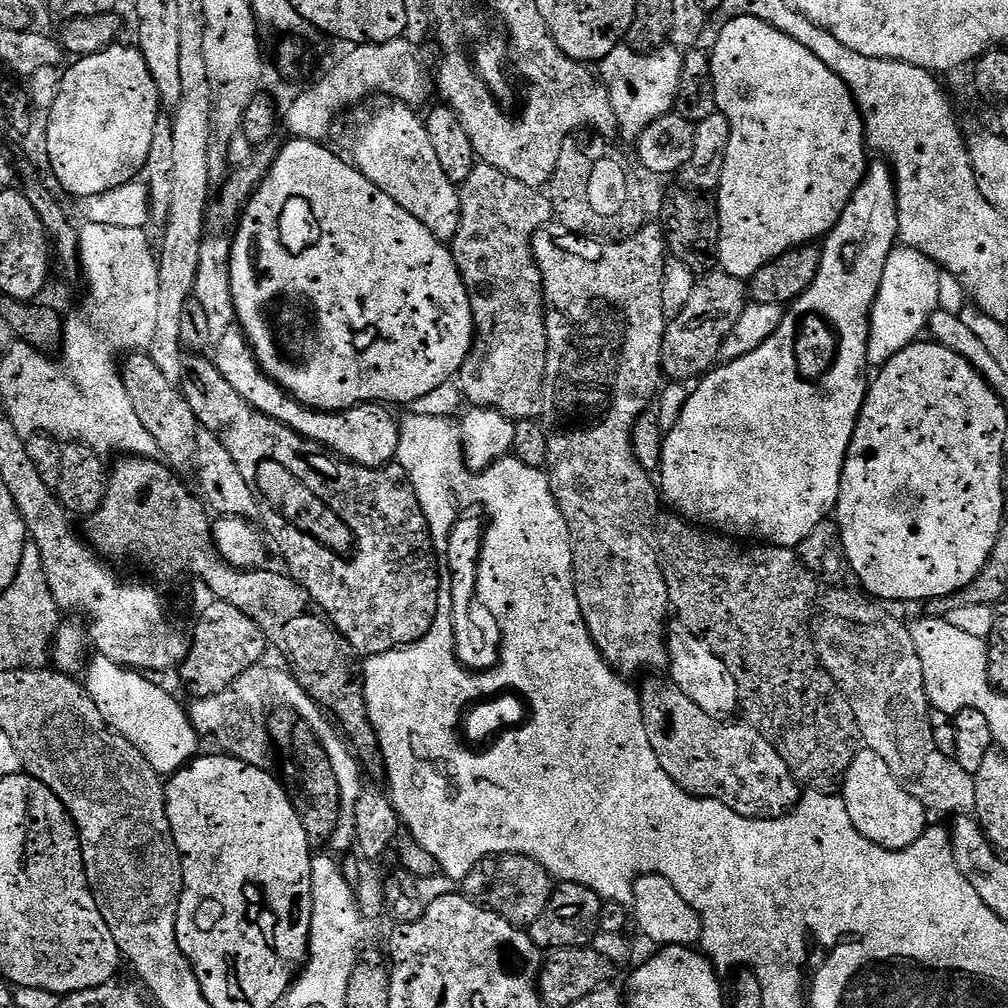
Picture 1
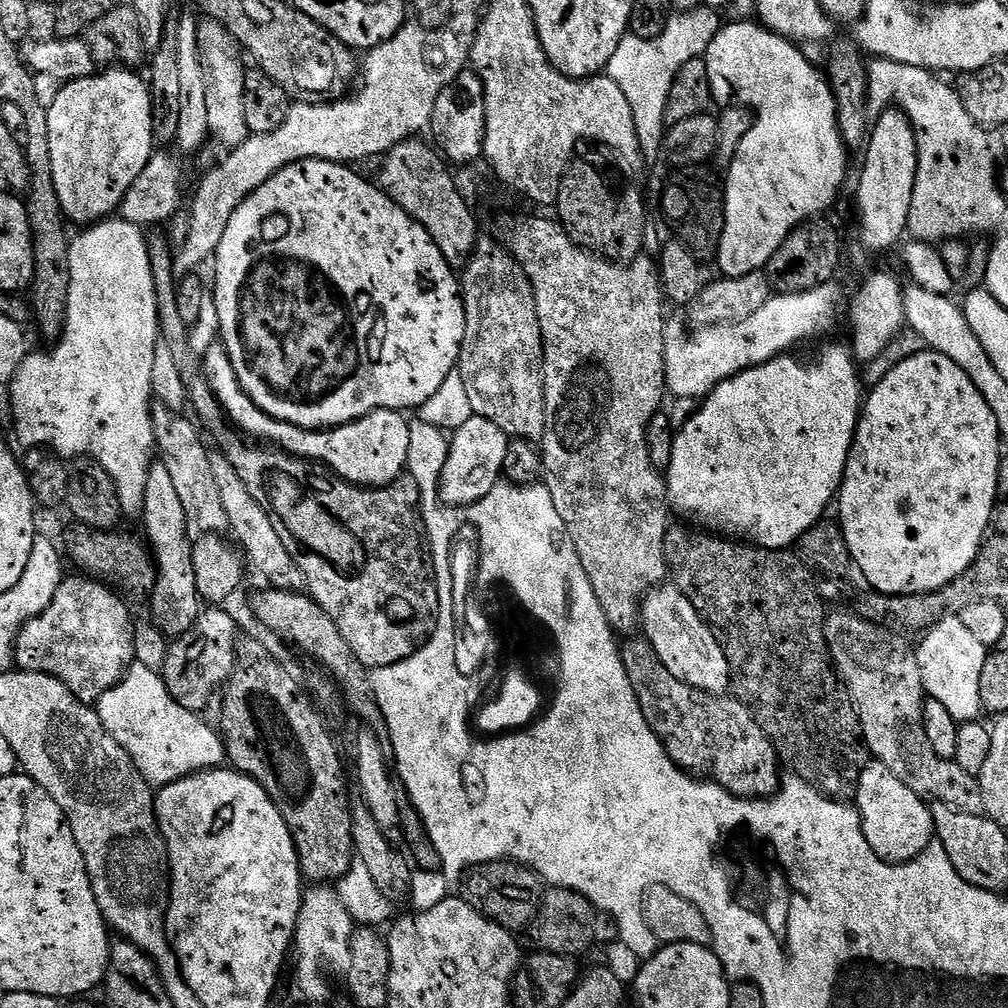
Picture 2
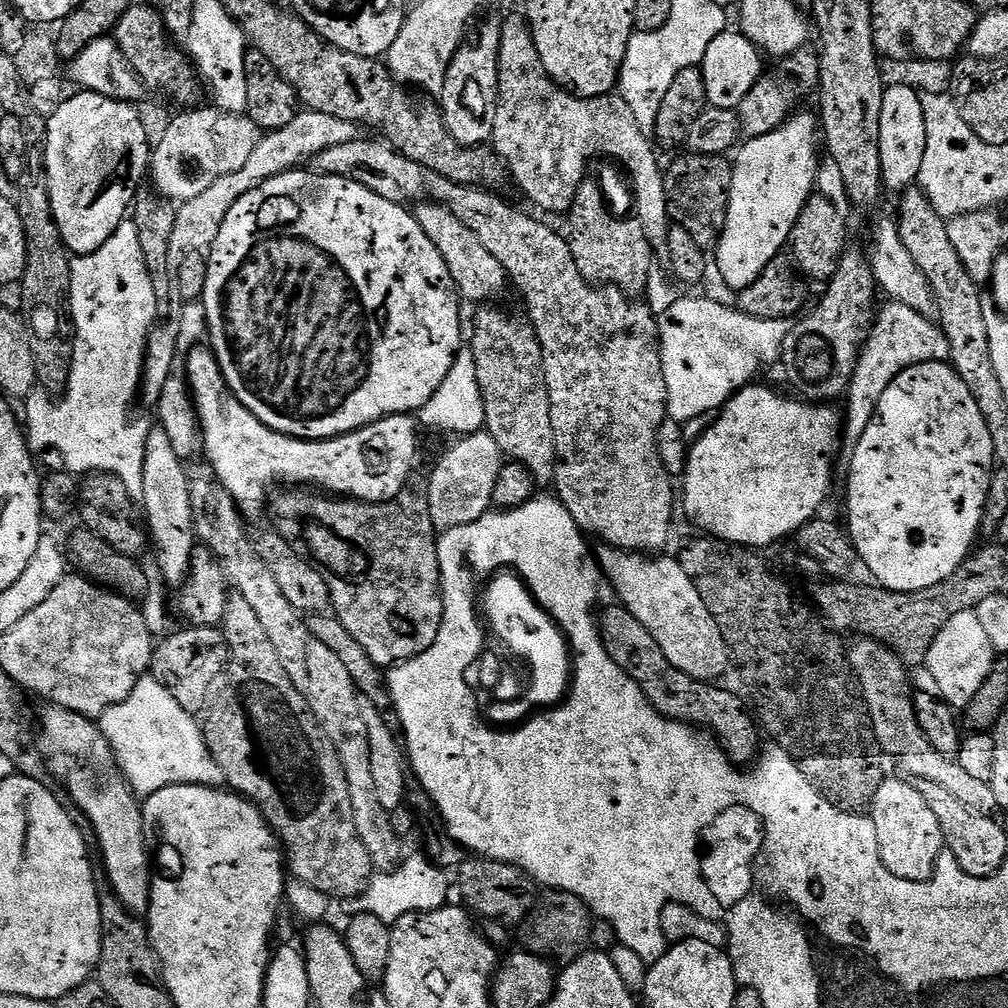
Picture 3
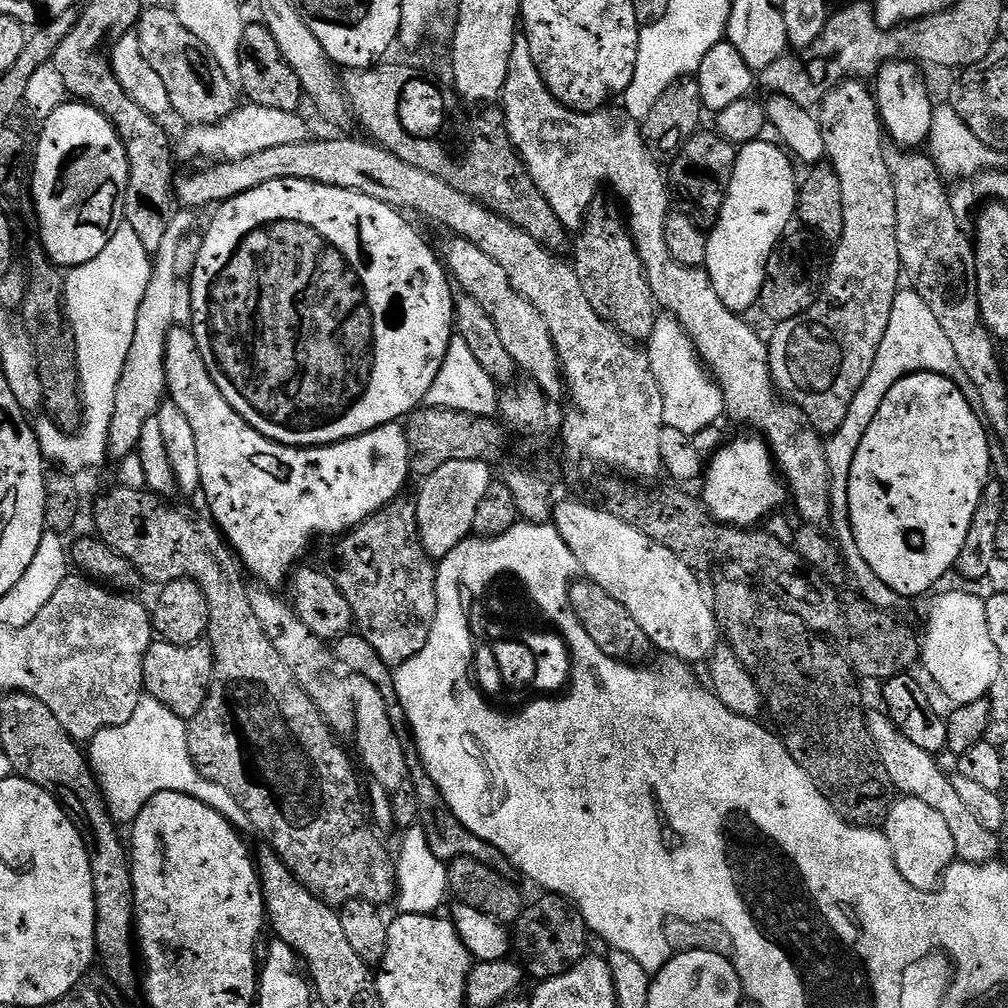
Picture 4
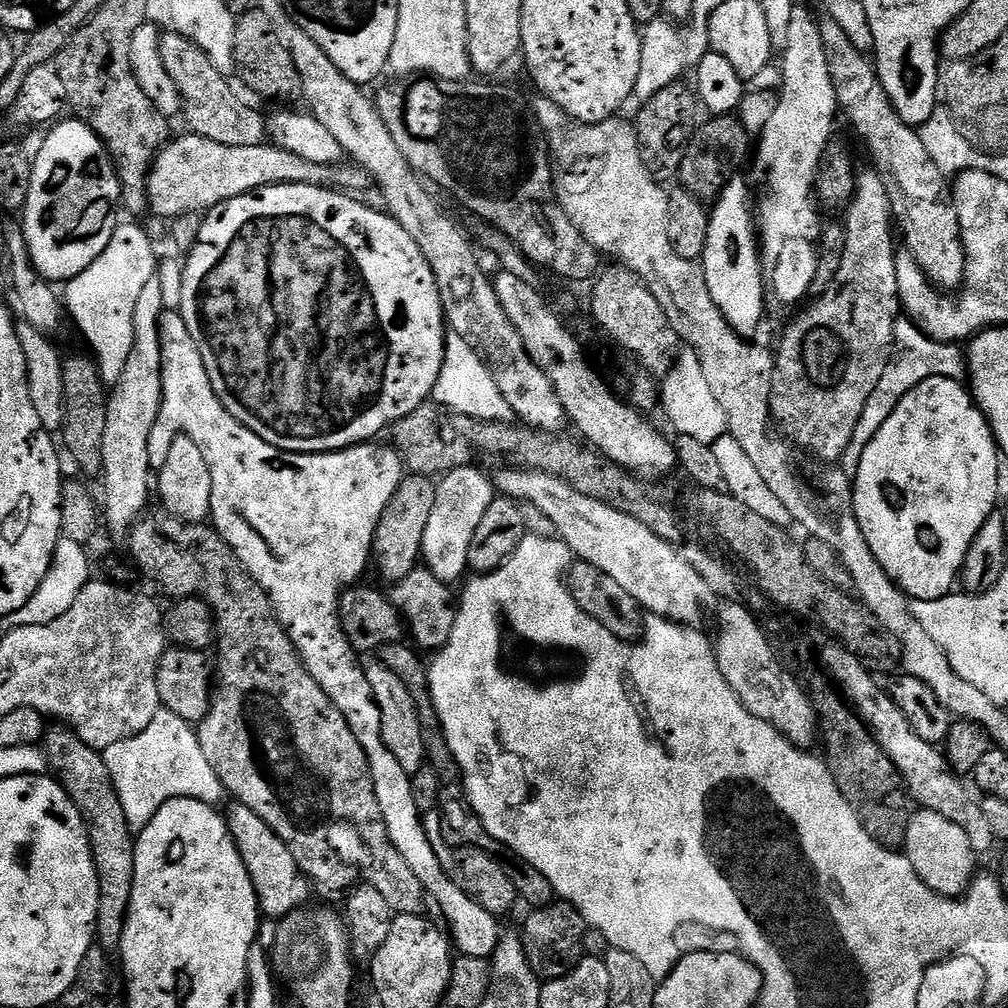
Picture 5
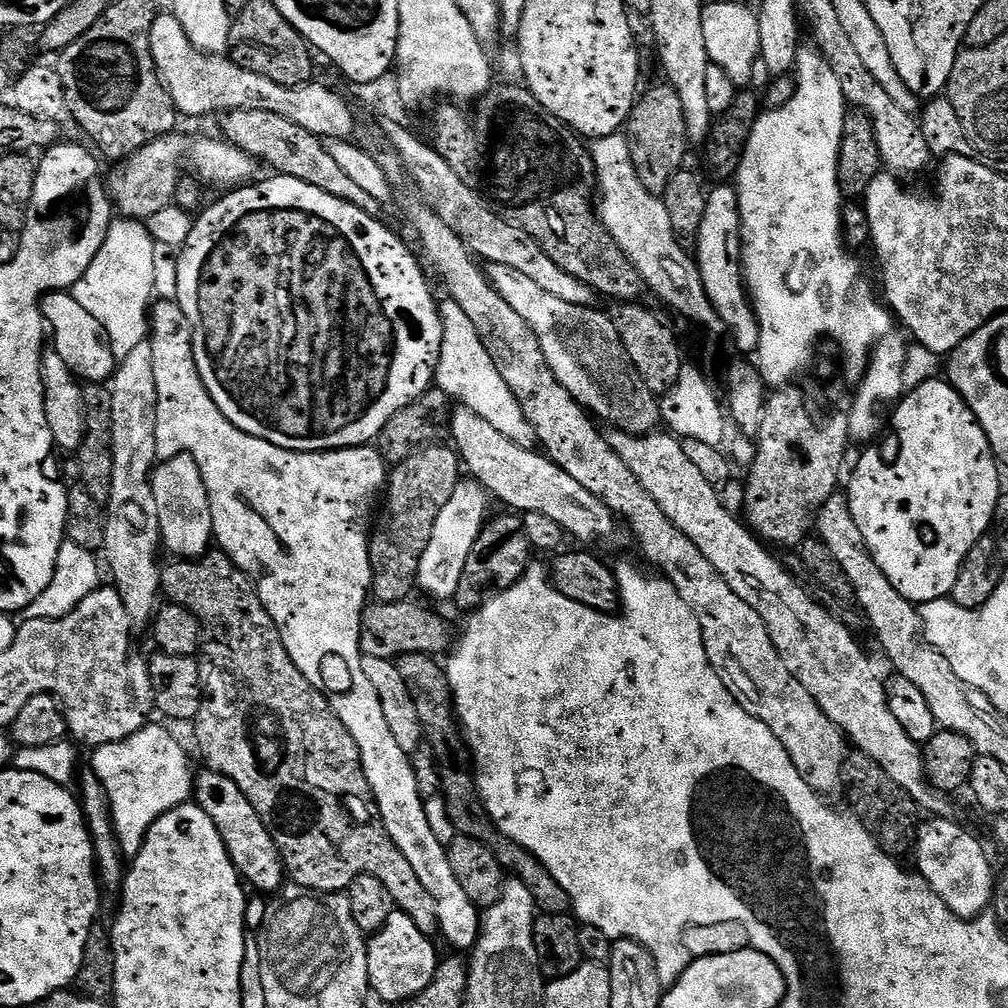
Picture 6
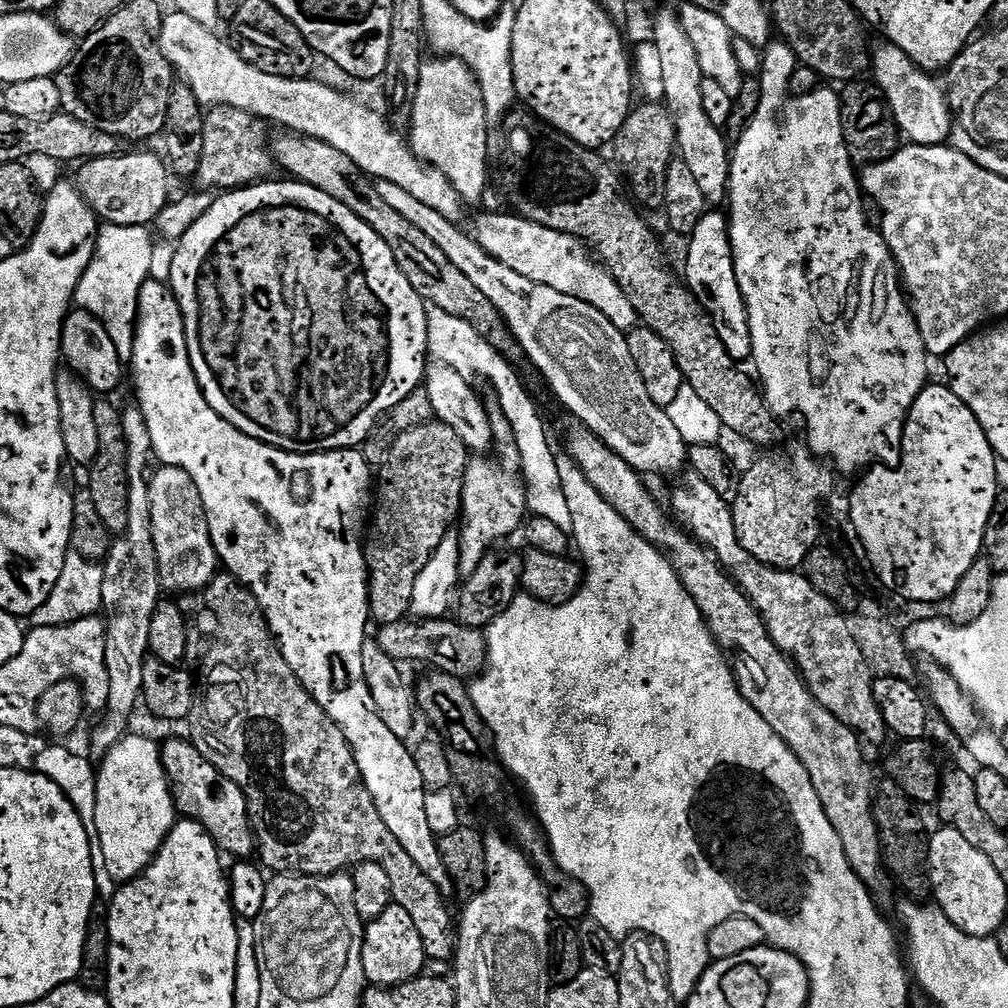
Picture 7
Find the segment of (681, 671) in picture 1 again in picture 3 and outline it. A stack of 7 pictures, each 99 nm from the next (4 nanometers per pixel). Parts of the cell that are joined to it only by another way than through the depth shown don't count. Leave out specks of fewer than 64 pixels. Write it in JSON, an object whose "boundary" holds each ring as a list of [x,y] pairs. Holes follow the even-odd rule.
{"boundary":[[[607,546],[601,549],[600,558],[598,557],[599,571],[605,577],[608,575],[608,580],[612,583],[617,598],[620,599],[617,601],[628,608],[630,614],[634,614],[634,618],[638,618],[638,622],[642,622],[642,626],[650,630],[654,642],[662,646],[662,654],[666,654],[670,666],[682,670],[682,674],[695,680],[719,681],[719,676],[730,668],[726,642],[722,638],[722,630],[718,630],[718,622],[714,622],[710,610],[706,610],[706,602],[702,602],[702,594],[698,594],[698,586],[694,586],[694,582],[690,580],[690,574],[686,574],[679,559],[625,552],[622,548]]]}

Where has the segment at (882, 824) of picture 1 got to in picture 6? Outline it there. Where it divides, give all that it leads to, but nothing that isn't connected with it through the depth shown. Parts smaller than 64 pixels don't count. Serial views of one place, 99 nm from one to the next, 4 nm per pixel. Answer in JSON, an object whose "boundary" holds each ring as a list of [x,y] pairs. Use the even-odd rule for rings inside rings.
{"boundary":[[[928,818],[919,825],[914,845],[915,867],[924,881],[964,920],[985,915],[994,900],[994,872],[984,848],[956,820]]]}

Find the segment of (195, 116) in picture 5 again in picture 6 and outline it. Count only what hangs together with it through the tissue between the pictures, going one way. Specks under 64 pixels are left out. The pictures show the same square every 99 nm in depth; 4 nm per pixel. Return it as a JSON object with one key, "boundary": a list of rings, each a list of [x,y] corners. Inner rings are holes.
{"boundary":[[[234,110],[223,113],[219,120],[220,128],[224,131],[223,139],[227,143],[250,154],[261,165],[269,164],[273,173],[298,178],[298,182],[306,182],[310,186],[318,186],[318,190],[326,190],[326,194],[334,194],[334,198],[342,198],[371,216],[381,215],[380,203],[370,198],[366,190],[358,187],[339,169],[338,162],[330,158],[327,145],[321,137],[310,134],[310,130],[302,130],[298,122],[290,122],[290,118],[282,118],[282,114],[270,114],[270,110]]]}

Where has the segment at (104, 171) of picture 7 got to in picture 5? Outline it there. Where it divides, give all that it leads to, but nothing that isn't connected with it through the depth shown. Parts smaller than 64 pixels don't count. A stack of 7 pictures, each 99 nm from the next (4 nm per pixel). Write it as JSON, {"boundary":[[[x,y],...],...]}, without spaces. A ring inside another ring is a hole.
{"boundary":[[[187,135],[177,140],[175,137],[165,144],[152,163],[152,171],[148,173],[151,215],[168,222],[188,211],[207,213],[209,208],[218,206],[223,200],[238,198],[247,192],[268,188],[271,184],[309,184],[319,188],[347,190],[352,194],[360,194],[370,184],[370,177],[363,167],[348,162],[335,166],[310,162],[285,148],[276,147],[272,142],[258,146],[222,146],[222,142],[210,142],[210,138]]]}

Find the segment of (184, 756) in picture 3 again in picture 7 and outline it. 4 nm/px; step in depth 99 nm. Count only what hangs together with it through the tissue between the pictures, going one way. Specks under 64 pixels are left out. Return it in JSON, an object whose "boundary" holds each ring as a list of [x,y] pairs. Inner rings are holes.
{"boundary":[[[125,735],[105,751],[96,778],[98,806],[94,806],[94,823],[98,825],[98,842],[102,842],[106,870],[118,882],[130,881],[148,869],[178,819],[176,801],[172,799],[172,788],[160,757],[161,745],[148,736],[132,735]]]}

